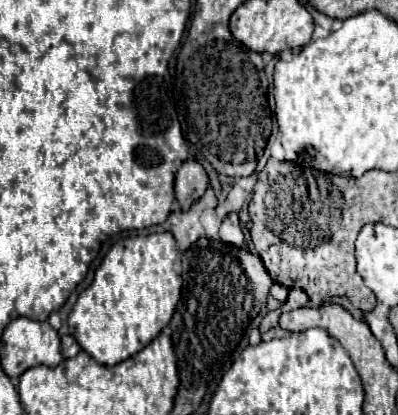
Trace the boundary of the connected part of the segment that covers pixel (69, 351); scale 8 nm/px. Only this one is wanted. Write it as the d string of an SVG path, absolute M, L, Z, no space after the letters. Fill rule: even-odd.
M62 335L62 355L64 359L76 357L80 353L80 345L76 343L76 339L72 335Z

